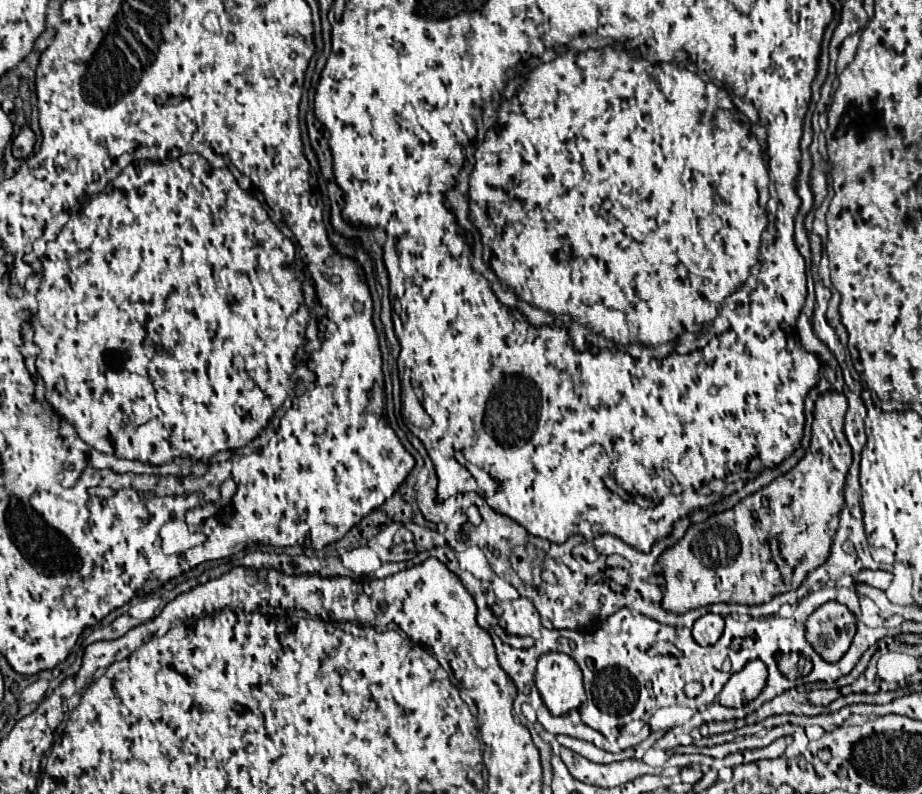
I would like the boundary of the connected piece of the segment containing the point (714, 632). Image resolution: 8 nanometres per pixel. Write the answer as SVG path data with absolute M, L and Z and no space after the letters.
M710 612L694 622L692 634L700 646L708 646L718 642L718 638L722 636L722 630L724 630L724 618L720 614Z

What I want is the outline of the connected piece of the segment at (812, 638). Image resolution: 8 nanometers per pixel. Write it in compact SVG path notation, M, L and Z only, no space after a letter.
M826 602L806 620L806 640L826 660L838 662L856 634L856 616L840 602Z

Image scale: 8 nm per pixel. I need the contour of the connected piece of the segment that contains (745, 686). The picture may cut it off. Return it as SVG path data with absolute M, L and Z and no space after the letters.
M750 660L740 672L732 674L720 692L720 704L740 708L754 700L768 678L768 668L762 660Z

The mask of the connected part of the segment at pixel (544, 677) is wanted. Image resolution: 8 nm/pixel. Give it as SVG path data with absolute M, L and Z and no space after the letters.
M546 652L538 660L534 682L548 710L554 716L568 714L584 700L584 684L580 666L562 652Z

